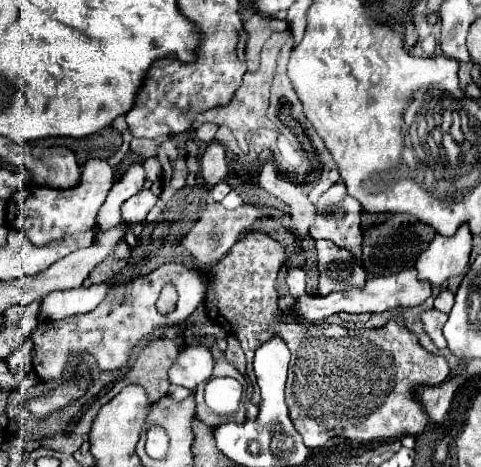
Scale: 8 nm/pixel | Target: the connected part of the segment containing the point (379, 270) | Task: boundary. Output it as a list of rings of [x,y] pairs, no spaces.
[[[392,215],[386,223],[366,229],[364,245],[362,245],[362,261],[366,271],[370,271],[372,275],[390,275],[390,273],[398,273],[412,267],[416,257],[432,241],[434,233],[436,231],[430,225],[424,225],[408,215]]]

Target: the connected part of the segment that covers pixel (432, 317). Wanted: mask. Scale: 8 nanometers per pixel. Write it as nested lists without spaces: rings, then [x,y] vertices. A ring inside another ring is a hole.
[[[430,309],[426,313],[422,313],[422,323],[424,323],[424,331],[428,333],[428,337],[432,339],[432,343],[438,347],[438,349],[446,349],[446,339],[442,335],[442,325],[446,323],[446,313],[442,311],[436,311],[436,309]]]

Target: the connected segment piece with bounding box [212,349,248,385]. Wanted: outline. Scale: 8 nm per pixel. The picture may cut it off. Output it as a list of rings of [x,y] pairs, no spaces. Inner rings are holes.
[[[212,349],[212,353],[214,353],[214,371],[212,371],[212,377],[234,377],[234,379],[238,379],[242,385],[248,385],[248,381],[224,359],[224,355],[222,355],[220,351]]]

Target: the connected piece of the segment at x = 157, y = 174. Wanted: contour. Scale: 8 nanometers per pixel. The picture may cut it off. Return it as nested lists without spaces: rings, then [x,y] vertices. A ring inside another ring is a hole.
[[[156,156],[146,159],[143,163],[146,179],[153,183],[158,182],[162,178],[162,167]]]

